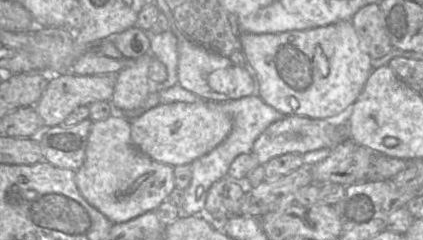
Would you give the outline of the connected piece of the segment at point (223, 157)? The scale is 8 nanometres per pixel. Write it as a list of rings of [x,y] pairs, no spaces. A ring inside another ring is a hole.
[[[257,94],[219,102],[219,104],[221,110],[230,117],[232,129],[222,143],[190,164],[192,179],[185,188],[184,201],[181,205],[182,212],[187,215],[203,215],[207,194],[212,184],[227,176],[231,163],[238,155],[252,152],[255,140],[269,125],[285,117],[284,114],[266,104]]]

